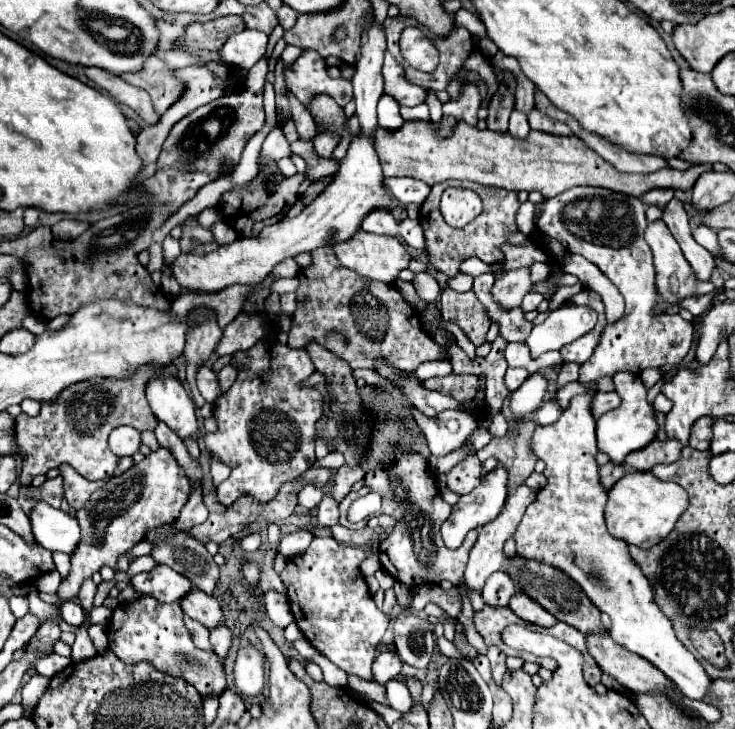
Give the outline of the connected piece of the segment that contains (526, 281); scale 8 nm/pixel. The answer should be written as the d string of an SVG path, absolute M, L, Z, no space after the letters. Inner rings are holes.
M516 269L508 271L502 277L496 279L492 287L492 299L506 311L518 307L522 303L522 297L530 291L530 269Z

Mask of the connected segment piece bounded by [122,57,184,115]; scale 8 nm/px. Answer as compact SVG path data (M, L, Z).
M158 57L148 59L146 67L142 73L136 75L122 75L124 81L128 81L134 87L144 89L156 111L162 115L174 101L178 101L184 93L184 83L174 75L174 71L170 67L166 67L166 63L162 63Z

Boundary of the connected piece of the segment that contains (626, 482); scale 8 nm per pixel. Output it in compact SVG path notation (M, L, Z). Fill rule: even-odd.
M632 471L626 473L624 479L620 479L612 487L612 491L608 491L608 505L606 505L608 533L616 539L622 539L628 545L650 549L670 535L676 521L686 509L688 509L688 493L680 485L660 481L652 473Z

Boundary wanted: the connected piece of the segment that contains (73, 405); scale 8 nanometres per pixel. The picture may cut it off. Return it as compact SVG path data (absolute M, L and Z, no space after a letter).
M168 365L166 371L154 371L154 369L146 367L144 371L136 371L136 375L132 379L124 379L124 381L92 379L88 383L78 383L78 385L68 387L68 391L60 393L60 399L56 403L42 403L42 411L40 411L38 417L28 417L28 415L20 413L16 417L16 443L18 443L20 453L24 455L20 483L30 485L36 475L44 475L52 467L60 467L62 463L72 465L88 481L98 481L98 479L112 477L112 473L118 465L118 457L112 455L112 451L108 449L110 431L120 427L120 425L134 427L136 431L154 431L158 421L156 421L156 417L154 417L154 413L152 413L152 409L146 401L146 395L144 395L146 383L154 377L176 377L176 375L178 375L176 365Z

